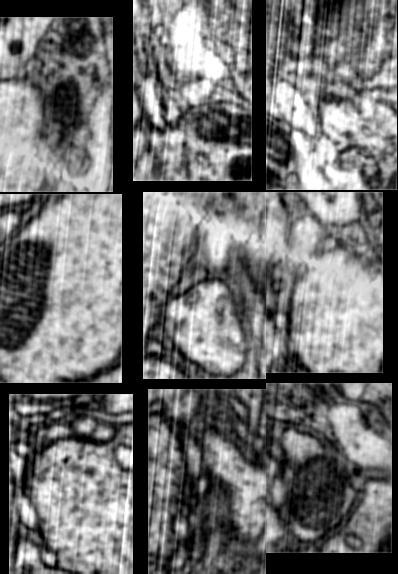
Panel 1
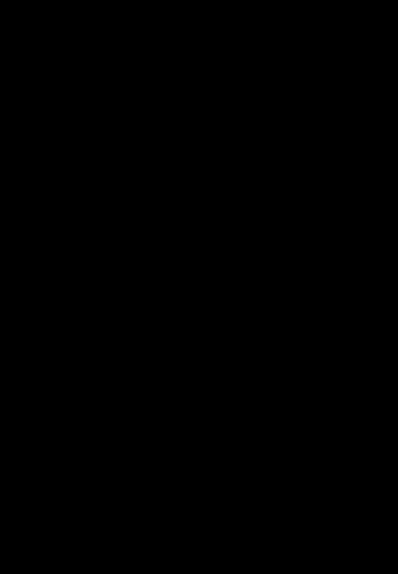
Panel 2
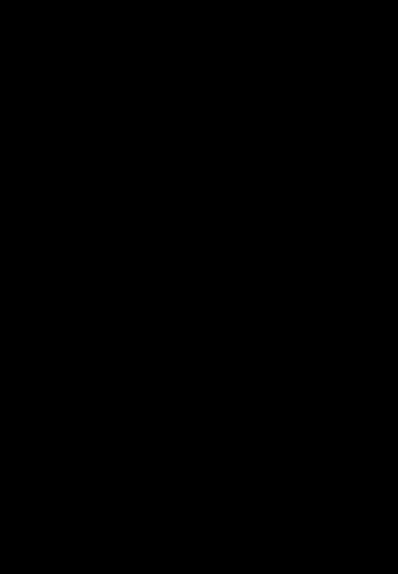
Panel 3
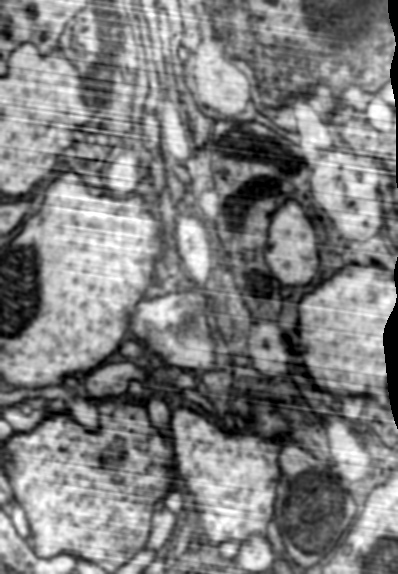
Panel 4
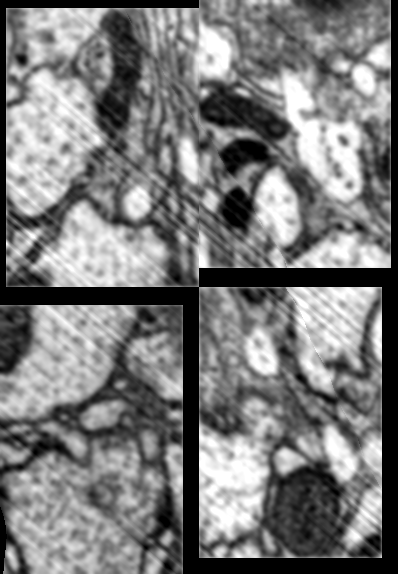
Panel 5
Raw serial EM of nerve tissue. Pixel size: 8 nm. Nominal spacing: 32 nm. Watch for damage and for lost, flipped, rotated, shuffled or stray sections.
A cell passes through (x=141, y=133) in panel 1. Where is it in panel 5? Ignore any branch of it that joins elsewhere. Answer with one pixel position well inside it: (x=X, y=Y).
(x=173, y=203)

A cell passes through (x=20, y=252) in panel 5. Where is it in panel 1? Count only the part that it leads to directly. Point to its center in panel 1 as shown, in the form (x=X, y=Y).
(x=1, y=227)

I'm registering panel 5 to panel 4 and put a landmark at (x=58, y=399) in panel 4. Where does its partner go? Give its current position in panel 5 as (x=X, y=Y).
(x=50, y=434)

